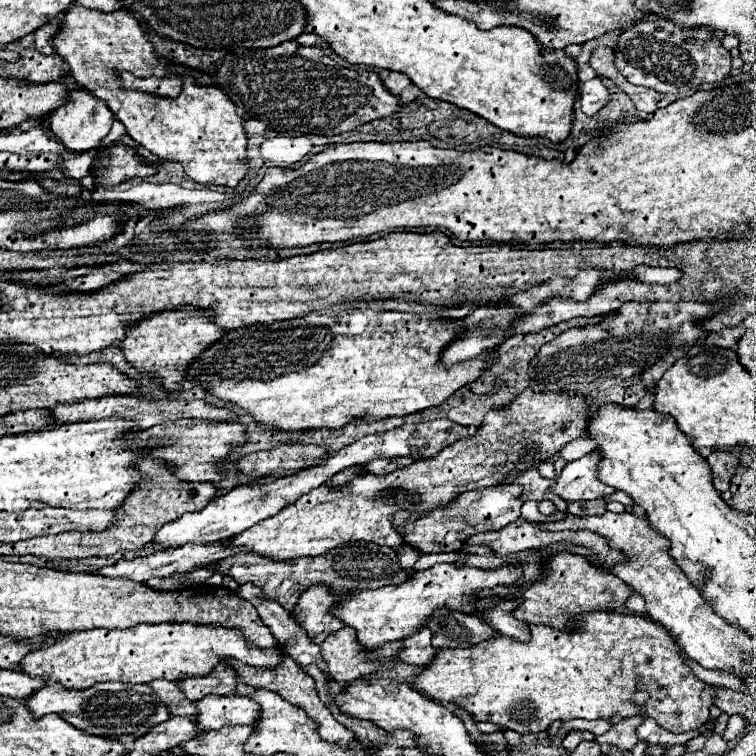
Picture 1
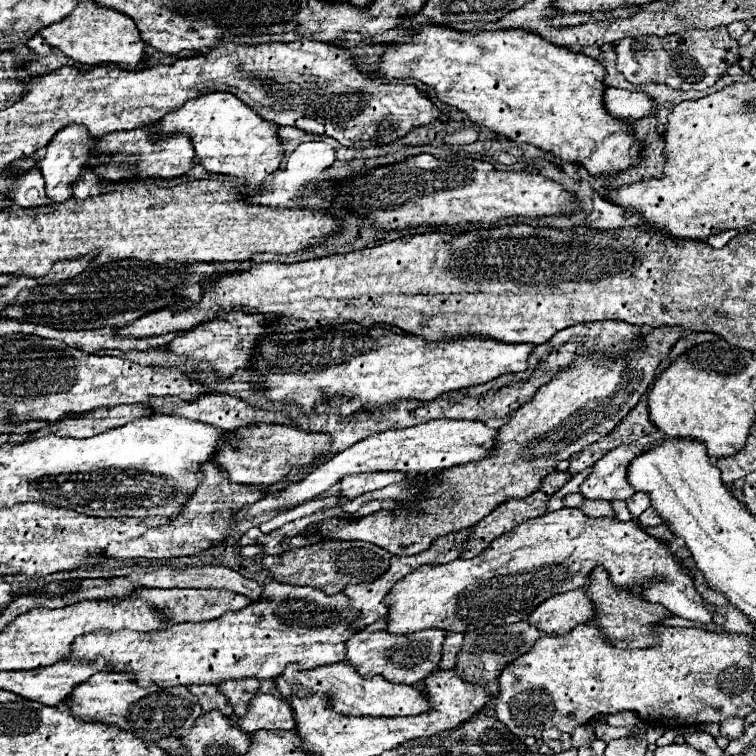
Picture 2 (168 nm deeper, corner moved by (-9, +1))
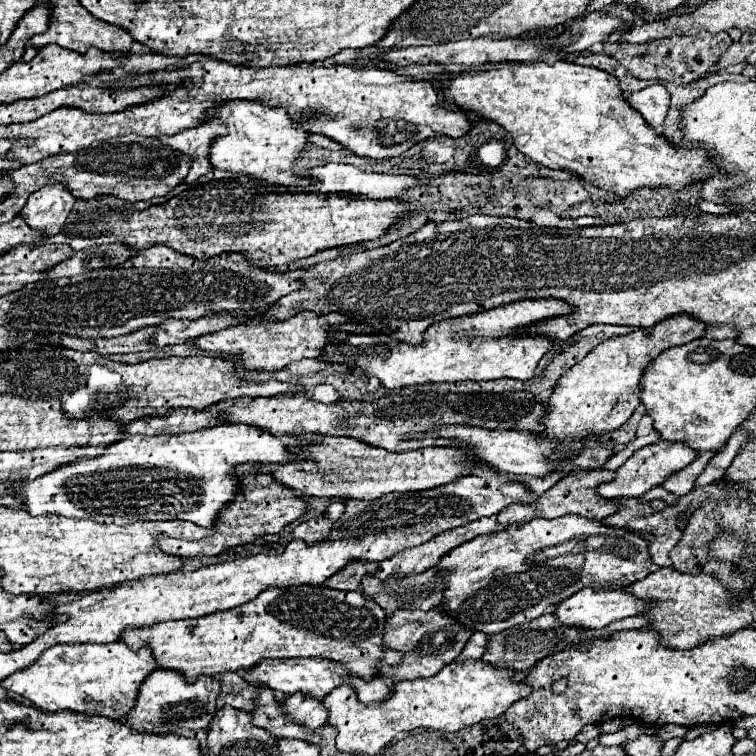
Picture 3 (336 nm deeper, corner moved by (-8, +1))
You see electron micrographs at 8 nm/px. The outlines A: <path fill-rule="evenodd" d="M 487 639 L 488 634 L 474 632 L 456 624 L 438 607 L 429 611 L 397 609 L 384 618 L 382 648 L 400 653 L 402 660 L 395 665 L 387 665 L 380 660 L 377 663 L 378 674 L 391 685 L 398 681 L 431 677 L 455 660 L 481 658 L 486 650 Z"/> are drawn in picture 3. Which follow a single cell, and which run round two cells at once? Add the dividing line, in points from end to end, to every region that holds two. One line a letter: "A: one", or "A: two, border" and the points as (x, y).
A: two, border (474, 632), (459, 651), (458, 659)

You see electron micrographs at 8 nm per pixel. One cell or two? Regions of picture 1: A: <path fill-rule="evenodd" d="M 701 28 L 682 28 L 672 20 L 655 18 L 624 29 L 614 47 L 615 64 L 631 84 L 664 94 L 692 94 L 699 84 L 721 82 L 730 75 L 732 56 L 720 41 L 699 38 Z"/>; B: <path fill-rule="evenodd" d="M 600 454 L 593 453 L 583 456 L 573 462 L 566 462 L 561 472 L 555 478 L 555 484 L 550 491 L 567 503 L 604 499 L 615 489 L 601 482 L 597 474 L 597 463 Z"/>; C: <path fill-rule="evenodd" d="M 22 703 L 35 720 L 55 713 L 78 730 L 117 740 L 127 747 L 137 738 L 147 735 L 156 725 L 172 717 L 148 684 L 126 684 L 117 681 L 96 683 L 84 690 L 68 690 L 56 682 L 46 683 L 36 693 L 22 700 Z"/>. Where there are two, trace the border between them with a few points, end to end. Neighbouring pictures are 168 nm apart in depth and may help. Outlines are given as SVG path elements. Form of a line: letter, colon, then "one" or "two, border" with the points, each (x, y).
A: one
B: one
C: one

